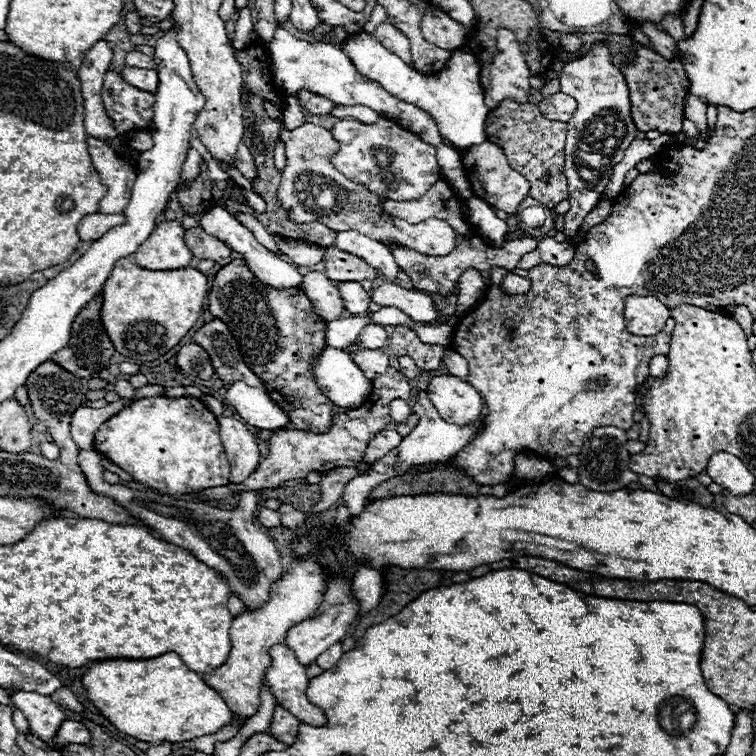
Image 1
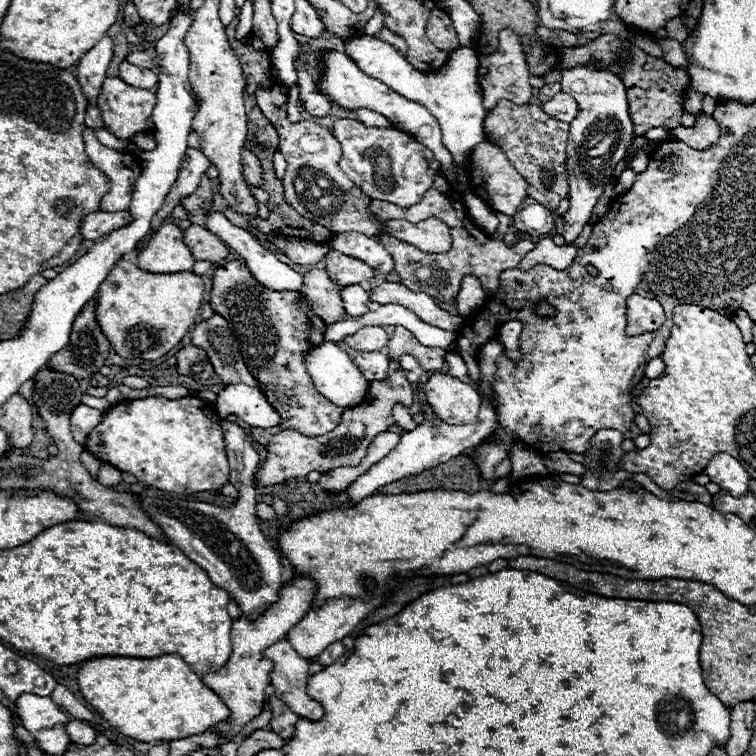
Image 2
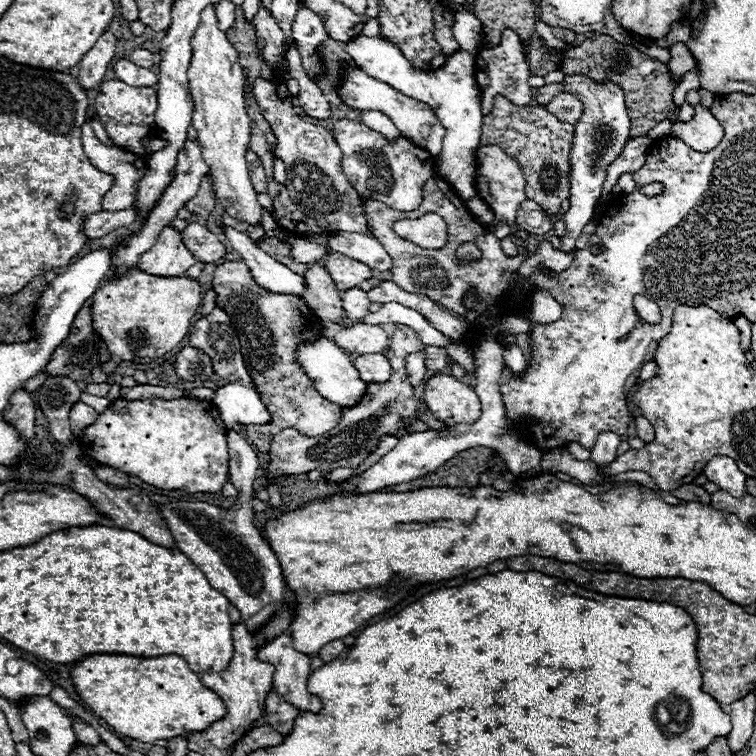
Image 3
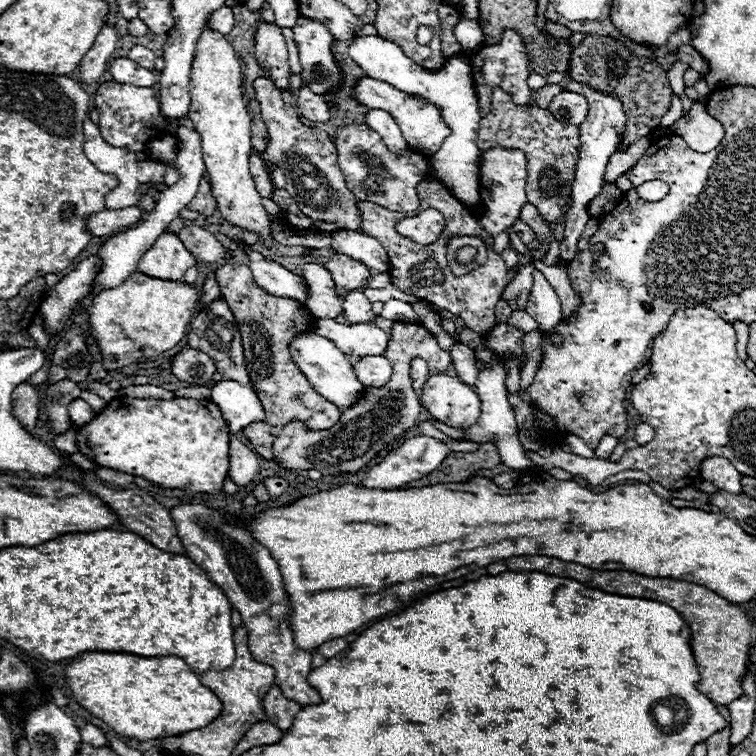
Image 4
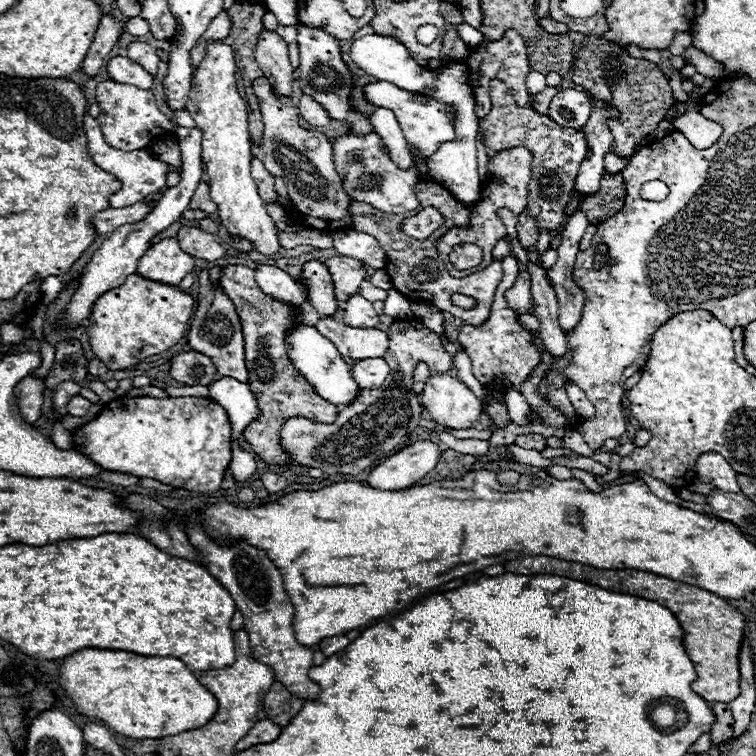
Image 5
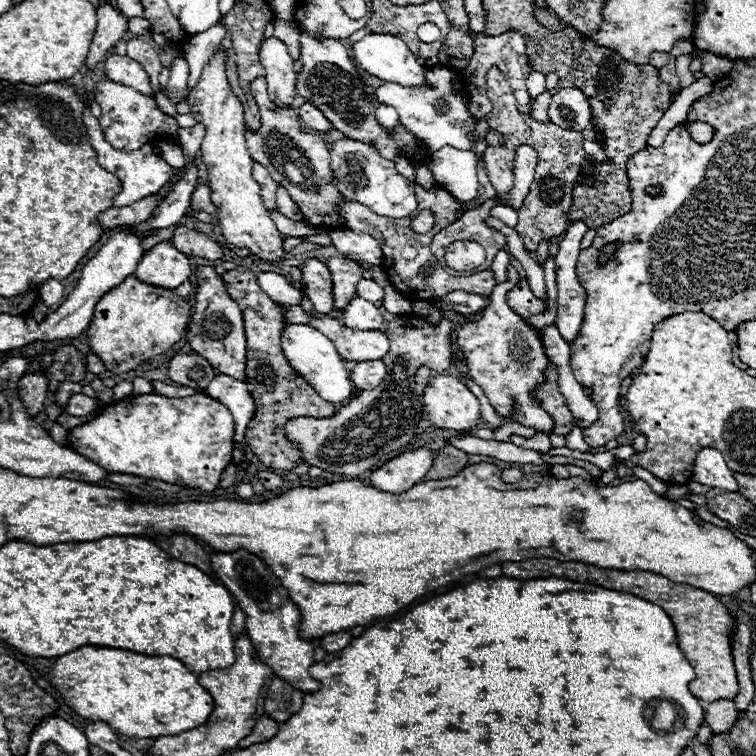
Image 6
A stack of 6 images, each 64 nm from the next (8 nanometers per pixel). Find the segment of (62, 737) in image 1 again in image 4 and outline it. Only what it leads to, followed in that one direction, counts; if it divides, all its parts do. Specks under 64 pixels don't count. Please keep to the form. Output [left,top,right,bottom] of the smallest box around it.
[80,724,108,748]

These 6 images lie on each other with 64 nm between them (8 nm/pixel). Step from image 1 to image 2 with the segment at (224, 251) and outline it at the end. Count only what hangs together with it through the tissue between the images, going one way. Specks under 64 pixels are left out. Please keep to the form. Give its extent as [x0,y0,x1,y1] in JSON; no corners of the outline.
[184,224,228,262]

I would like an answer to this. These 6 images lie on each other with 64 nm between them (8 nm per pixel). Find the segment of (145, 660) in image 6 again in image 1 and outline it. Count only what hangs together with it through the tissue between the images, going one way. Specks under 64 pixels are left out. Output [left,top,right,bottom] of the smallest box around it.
[82,652,232,742]

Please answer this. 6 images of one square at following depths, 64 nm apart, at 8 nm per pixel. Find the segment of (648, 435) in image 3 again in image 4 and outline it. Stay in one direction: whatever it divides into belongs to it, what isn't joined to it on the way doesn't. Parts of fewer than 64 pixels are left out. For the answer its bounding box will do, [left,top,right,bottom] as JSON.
[634,422,654,444]

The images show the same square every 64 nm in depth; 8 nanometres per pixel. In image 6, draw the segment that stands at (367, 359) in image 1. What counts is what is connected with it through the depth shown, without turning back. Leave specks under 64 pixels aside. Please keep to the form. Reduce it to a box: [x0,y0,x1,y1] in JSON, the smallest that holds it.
[350,360,386,390]

